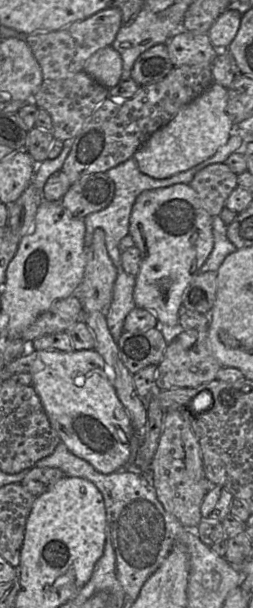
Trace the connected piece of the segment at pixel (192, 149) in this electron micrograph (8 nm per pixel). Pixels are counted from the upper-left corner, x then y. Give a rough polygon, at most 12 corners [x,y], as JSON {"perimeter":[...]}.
{"perimeter":[[213,82],[137,149],[165,179],[213,156],[235,132]]}

